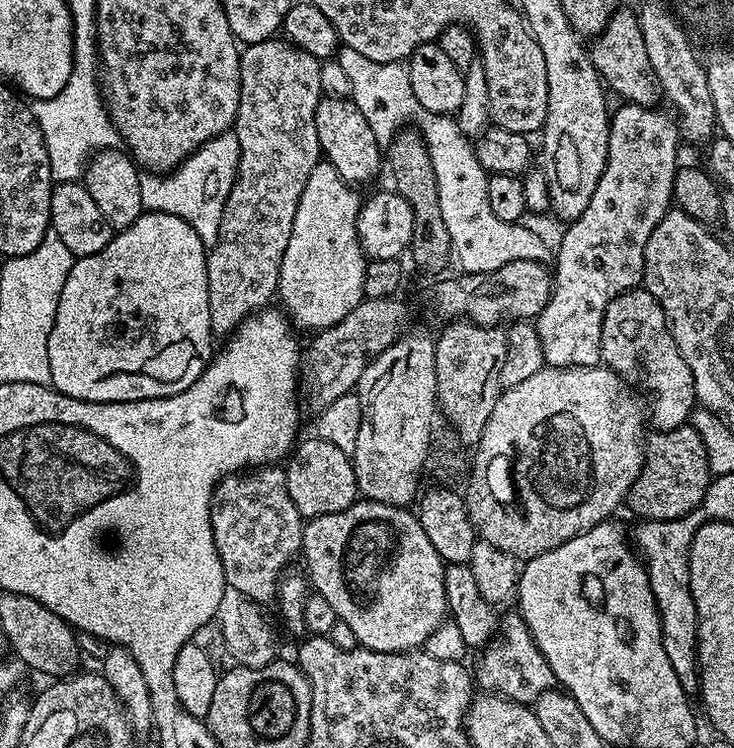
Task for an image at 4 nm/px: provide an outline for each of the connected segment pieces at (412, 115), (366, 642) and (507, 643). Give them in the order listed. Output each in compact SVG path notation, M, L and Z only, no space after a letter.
M346 47L339 49L338 59L343 72L350 78L351 100L365 116L366 122L370 122L370 130L374 130L374 138L378 138L382 146L391 144L396 133L409 126L414 126L415 131L419 132L420 137L424 139L424 144L430 154L430 166L434 166L434 179L438 181L438 206L442 206L442 219L446 222L446 230L450 230L452 256L460 263L461 273L469 276L486 274L519 260L547 265L553 259L553 249L551 247L548 249L547 242L534 229L523 228L523 223L520 222L507 224L502 222L502 218L495 216L494 209L486 198L489 173L485 172L478 162L473 141L465 136L452 116L434 114L423 108L418 98L414 98L414 90L410 90L410 70L407 63L374 62L358 54L358 50L350 50Z
M360 498L341 512L313 516L304 525L302 560L308 563L306 576L315 595L334 606L337 620L354 630L359 647L375 652L415 652L423 649L426 638L449 615L444 597L444 559L426 538L419 515L408 508Z
M512 614L499 621L498 635L489 640L482 649L484 657L480 660L480 665L477 666L476 672L474 668L474 676L485 693L495 693L497 696L505 696L507 700L513 700L519 704L529 706L535 705L536 700L543 694L549 692L556 684L556 675L550 670L550 666L546 662L546 658L538 650L538 646L534 642L534 638L529 634L526 622L519 614Z

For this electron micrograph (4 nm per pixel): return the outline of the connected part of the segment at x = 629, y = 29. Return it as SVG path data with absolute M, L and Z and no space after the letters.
M618 10L610 18L610 22L600 31L600 35L591 41L592 61L598 70L600 79L609 89L612 88L624 102L633 104L657 103L658 85L656 75L650 66L650 57L646 54L646 42L640 29L640 17L635 11Z

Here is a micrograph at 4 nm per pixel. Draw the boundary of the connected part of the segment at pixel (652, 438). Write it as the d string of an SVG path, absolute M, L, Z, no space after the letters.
M685 426L671 428L665 432L652 430L647 433L644 441L644 465L634 482L634 486L628 492L626 508L637 512L644 520L677 520L690 514L699 506L713 479L712 471L708 465L706 446L696 428Z

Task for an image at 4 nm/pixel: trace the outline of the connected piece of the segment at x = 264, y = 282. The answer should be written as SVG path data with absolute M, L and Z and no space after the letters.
M283 38L250 44L241 51L240 105L234 125L240 147L240 169L224 207L220 237L208 252L210 322L217 333L235 332L253 312L269 307L271 300L268 299L277 295L282 254L286 250L286 242L290 242L294 210L298 210L298 200L302 198L302 190L306 190L310 172L322 160L318 130L314 126L314 114L322 98L320 65L321 61L306 54L306 50L289 44Z

